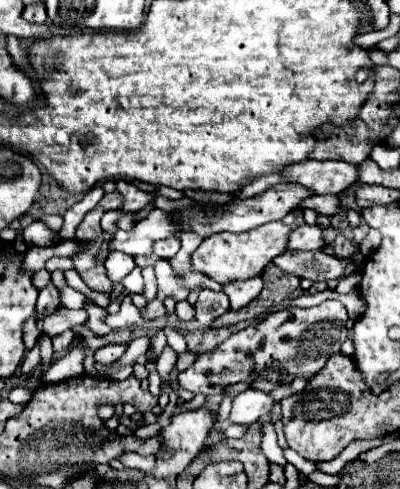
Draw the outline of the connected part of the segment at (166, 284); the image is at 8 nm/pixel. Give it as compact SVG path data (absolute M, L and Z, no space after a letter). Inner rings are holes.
M158 260L156 262L156 280L158 280L158 300L166 300L166 298L174 298L176 302L186 300L188 290L180 286L180 278L176 274L172 274L172 268L168 264L168 260Z

